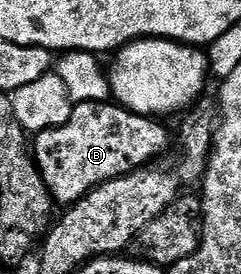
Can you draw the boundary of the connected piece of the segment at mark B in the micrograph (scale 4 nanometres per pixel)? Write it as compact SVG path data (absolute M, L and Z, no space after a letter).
M95 101L94 103L73 104L70 119L62 123L62 127L47 129L34 137L34 156L36 166L44 176L46 187L52 192L53 202L67 207L81 201L86 194L103 181L121 177L132 173L136 169L143 169L151 165L168 149L168 129L159 125L159 120L143 113L132 113L124 106L115 103Z

